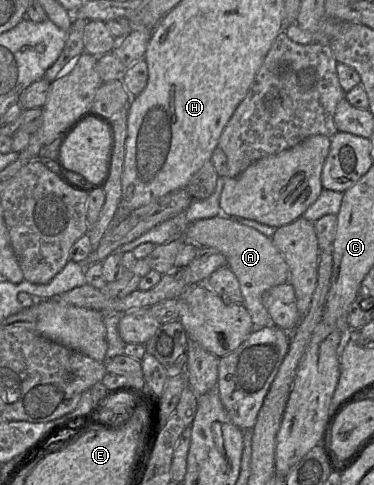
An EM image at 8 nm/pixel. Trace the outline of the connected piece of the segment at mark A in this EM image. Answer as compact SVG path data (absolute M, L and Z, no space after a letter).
M216 216L190 223L185 230L184 240L199 247L213 247L220 251L239 281L244 298L243 305L248 310L254 327L274 325L263 304L262 296L269 288L289 282L290 272L272 238L247 225Z

